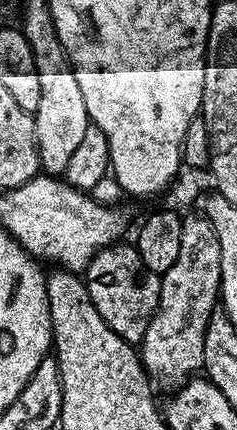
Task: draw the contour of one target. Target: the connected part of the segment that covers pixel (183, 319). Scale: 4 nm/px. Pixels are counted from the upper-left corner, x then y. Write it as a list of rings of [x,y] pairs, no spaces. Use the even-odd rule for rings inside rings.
[[[188,215],[181,226],[181,250],[177,253],[177,262],[162,273],[159,305],[141,345],[141,359],[148,376],[156,385],[164,384],[170,390],[186,384],[202,369],[205,330],[220,303],[221,246],[206,217],[192,215]]]

